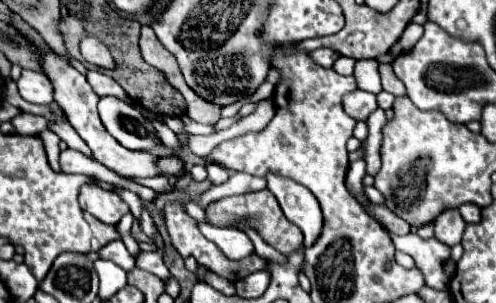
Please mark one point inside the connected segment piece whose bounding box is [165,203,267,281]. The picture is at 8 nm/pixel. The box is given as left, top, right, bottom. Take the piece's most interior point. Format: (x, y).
(185, 237)

